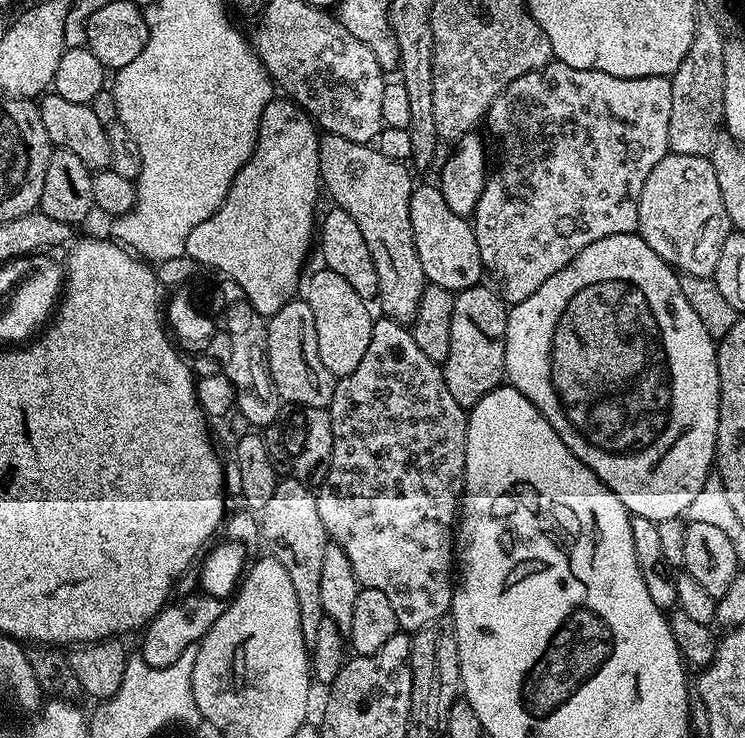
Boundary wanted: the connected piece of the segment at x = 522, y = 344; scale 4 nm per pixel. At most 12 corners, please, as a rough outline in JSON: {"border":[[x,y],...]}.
{"border":[[639,235],[508,308],[507,383],[626,506],[716,459],[717,341]]}

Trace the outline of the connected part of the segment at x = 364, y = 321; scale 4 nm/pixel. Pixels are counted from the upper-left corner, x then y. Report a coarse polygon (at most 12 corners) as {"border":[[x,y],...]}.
{"border":[[323,266],[302,296],[318,355],[349,376],[370,346],[369,301]]}

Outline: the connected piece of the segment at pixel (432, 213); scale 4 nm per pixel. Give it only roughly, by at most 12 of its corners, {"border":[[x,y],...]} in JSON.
{"border":[[435,183],[410,194],[428,284],[455,294],[486,269],[476,232]]}

